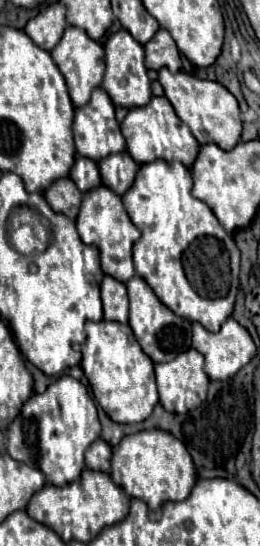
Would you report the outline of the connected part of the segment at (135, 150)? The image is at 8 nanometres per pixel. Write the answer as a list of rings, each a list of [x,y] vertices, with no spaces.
[[[154,96],[150,100],[150,104],[146,104],[142,108],[132,108],[126,114],[124,122],[120,124],[120,128],[122,128],[122,134],[126,138],[126,152],[138,164],[146,164],[146,162],[154,162],[154,160],[162,158],[166,162],[178,160],[186,168],[192,168],[192,164],[198,156],[198,150],[200,150],[200,144],[190,134],[190,128],[184,122],[178,120],[178,116],[174,114],[172,104],[164,96],[162,98]]]

